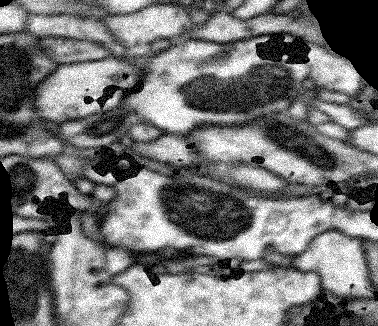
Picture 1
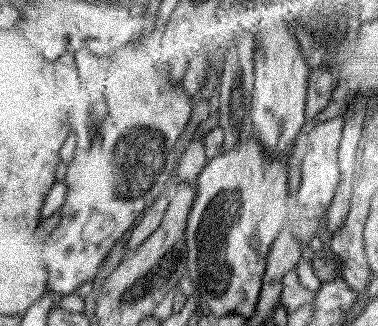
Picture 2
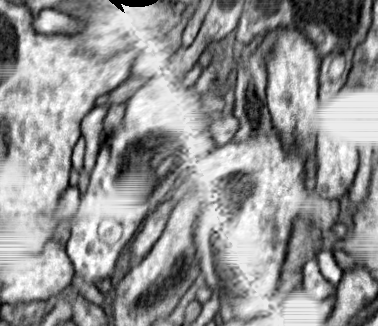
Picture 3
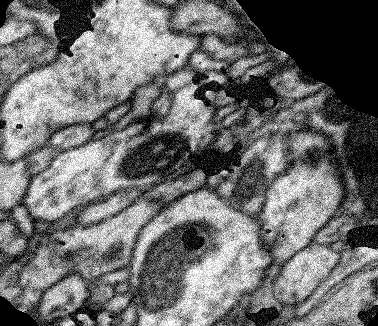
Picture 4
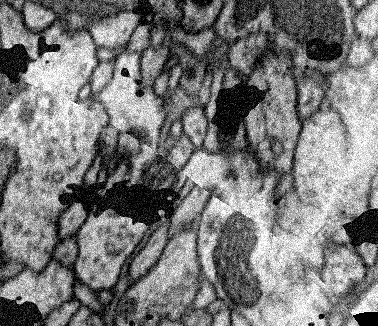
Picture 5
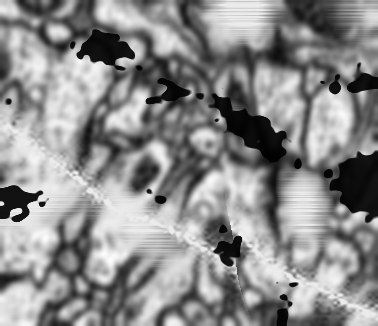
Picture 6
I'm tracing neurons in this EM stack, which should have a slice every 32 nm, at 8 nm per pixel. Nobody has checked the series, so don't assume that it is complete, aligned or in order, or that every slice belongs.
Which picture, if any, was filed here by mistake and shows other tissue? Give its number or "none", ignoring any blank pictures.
none

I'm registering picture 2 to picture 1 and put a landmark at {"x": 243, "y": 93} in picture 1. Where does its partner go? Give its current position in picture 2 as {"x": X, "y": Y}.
{"x": 210, "y": 246}

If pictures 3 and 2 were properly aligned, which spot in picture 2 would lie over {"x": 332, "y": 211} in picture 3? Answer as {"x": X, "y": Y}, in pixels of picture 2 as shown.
{"x": 310, "y": 227}

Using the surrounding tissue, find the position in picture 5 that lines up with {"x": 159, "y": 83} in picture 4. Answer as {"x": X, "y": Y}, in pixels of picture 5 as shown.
{"x": 83, "y": 95}

